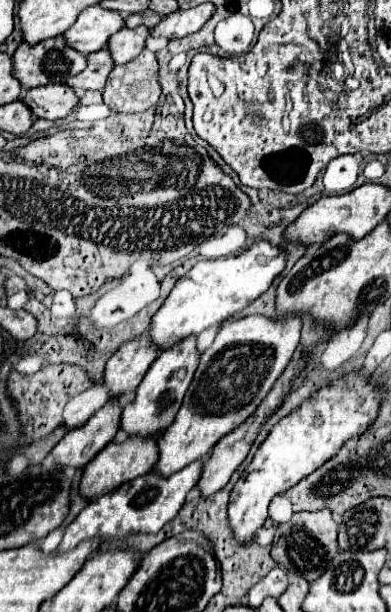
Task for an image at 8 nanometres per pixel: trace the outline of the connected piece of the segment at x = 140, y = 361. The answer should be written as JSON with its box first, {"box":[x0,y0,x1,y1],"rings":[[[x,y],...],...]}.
{"box":[103,335,159,397],"rings":[[[141,335],[123,343],[107,361],[103,375],[103,381],[111,389],[111,397],[123,397],[135,391],[157,355],[159,351],[153,347],[153,343],[149,343],[149,335]]]}

